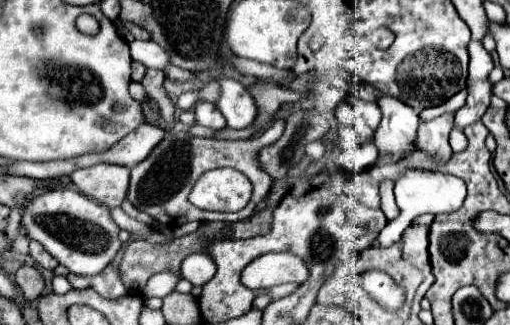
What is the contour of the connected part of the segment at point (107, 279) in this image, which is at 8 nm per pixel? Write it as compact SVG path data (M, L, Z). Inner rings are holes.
M109 266L109 268L105 268L97 276L75 276L75 274L67 274L67 280L77 290L93 288L103 298L119 298L119 296L125 296L127 290L125 290L123 282L117 280L117 276L119 276L117 274L117 268L115 266Z

